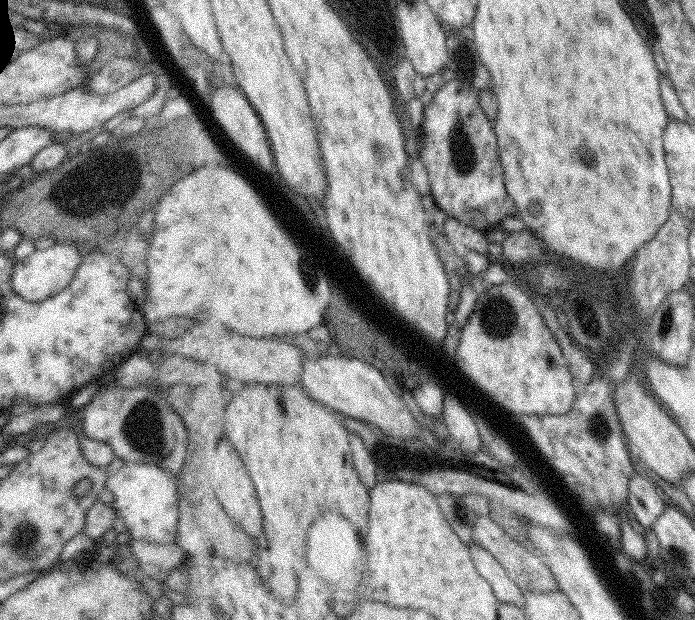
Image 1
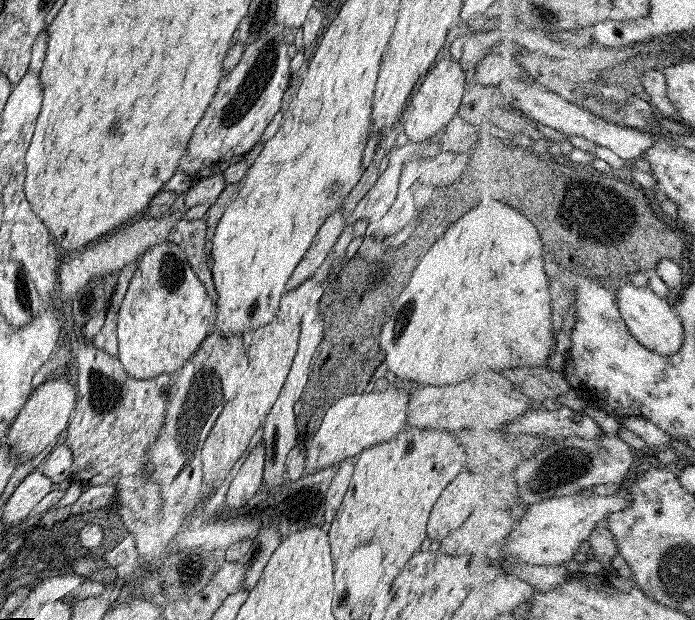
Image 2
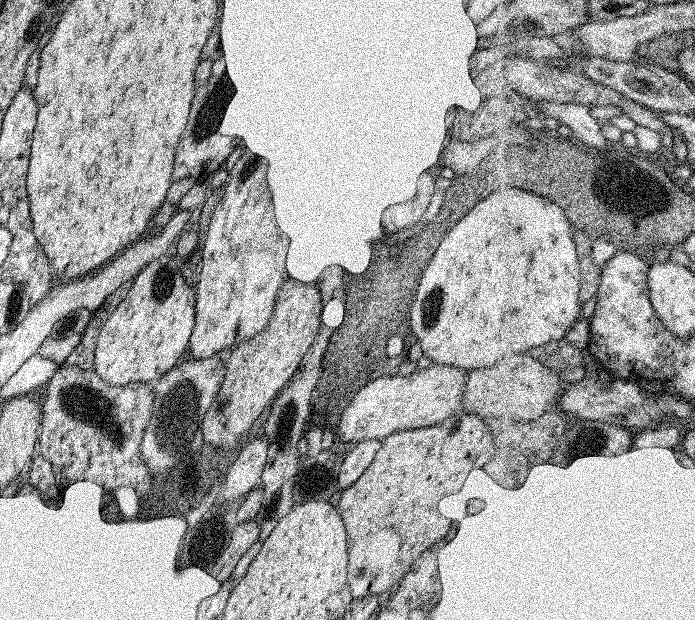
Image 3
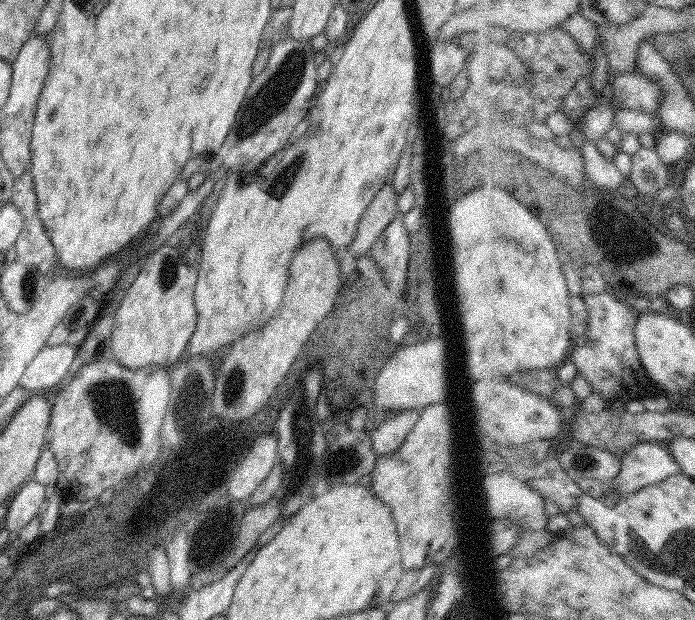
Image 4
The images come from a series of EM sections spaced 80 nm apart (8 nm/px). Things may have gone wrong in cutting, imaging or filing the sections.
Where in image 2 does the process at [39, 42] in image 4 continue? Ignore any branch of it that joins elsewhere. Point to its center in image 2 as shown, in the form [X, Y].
[17, 116]

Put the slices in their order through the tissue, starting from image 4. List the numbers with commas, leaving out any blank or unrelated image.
4, 3, 2, 1

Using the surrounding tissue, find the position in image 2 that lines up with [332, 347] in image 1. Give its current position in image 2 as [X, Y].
[364, 392]

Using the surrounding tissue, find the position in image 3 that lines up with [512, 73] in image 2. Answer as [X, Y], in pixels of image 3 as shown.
[505, 89]

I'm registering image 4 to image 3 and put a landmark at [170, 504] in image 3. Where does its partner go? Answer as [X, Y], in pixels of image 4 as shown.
[170, 501]

